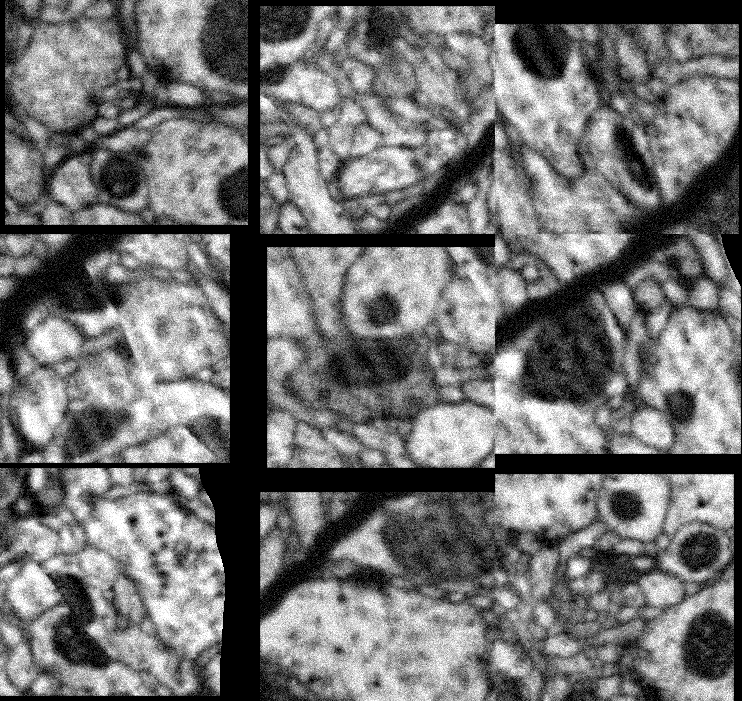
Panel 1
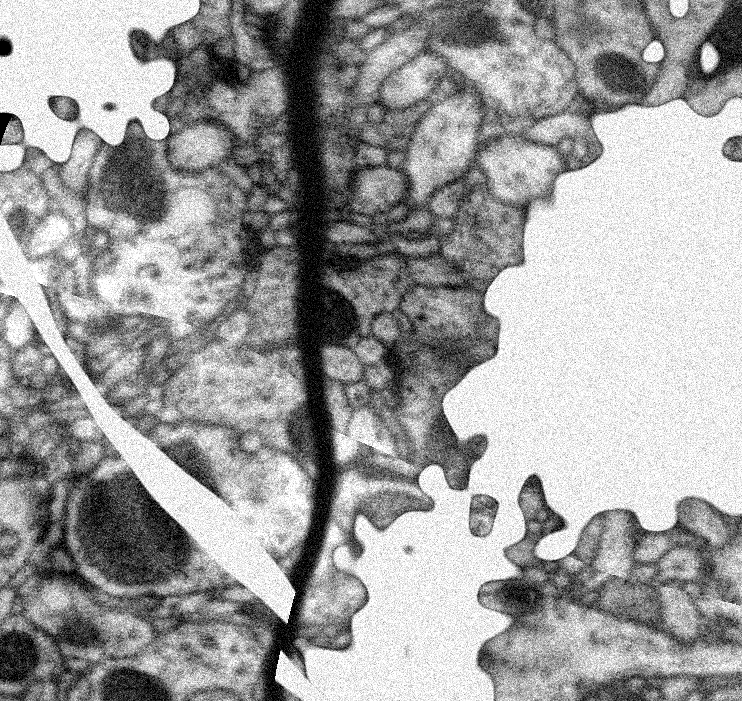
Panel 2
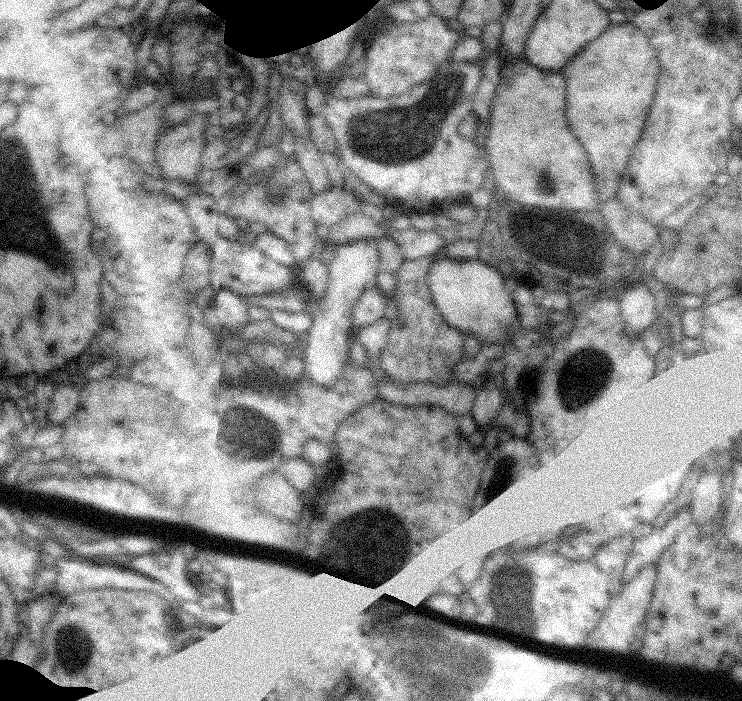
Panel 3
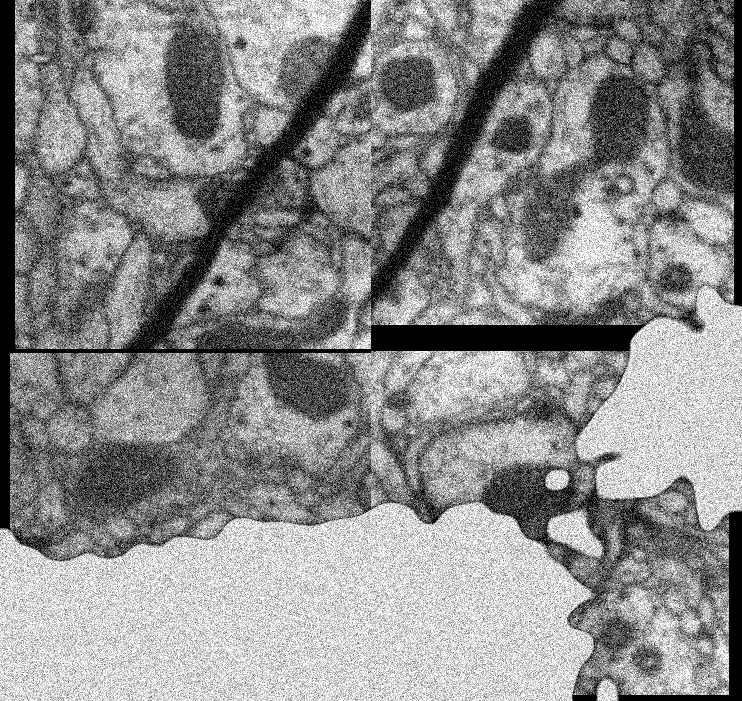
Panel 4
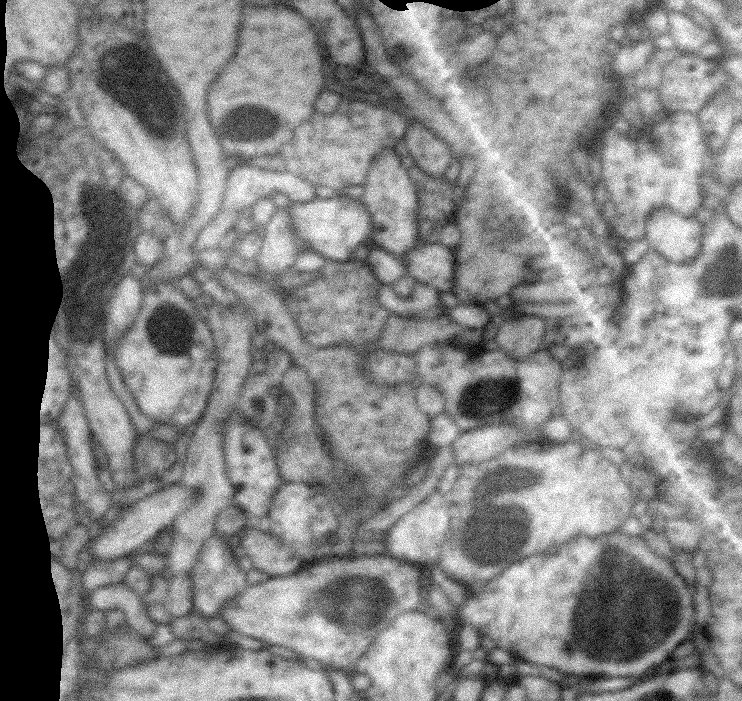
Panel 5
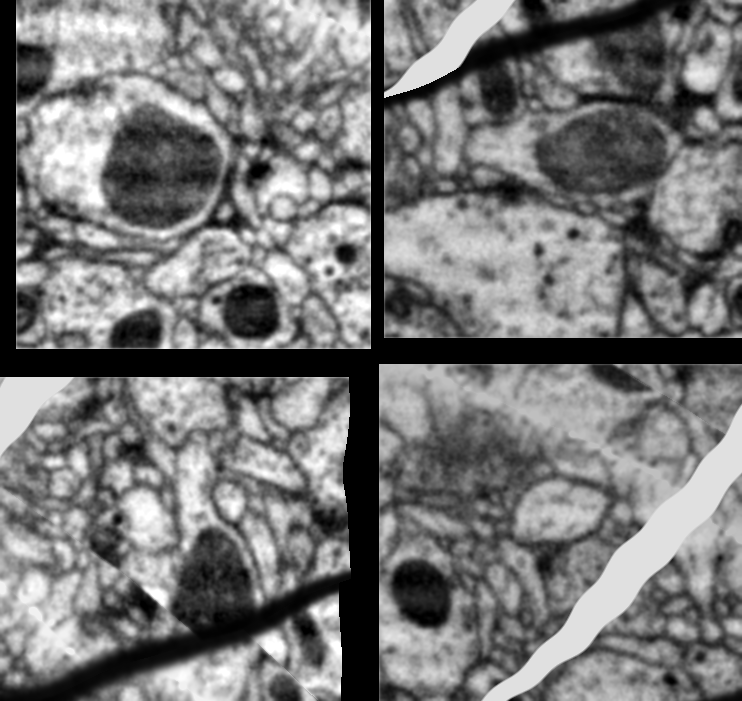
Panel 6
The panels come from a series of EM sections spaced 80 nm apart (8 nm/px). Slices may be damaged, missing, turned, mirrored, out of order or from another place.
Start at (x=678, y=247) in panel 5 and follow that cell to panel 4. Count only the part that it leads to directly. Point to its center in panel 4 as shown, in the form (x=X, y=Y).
(x=546, y=51)

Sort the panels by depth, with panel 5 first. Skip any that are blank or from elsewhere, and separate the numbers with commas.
5, 2, 6, 1, 3, 4

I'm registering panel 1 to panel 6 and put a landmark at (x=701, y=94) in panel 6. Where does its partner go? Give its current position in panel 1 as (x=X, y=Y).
(x=34, y=450)

